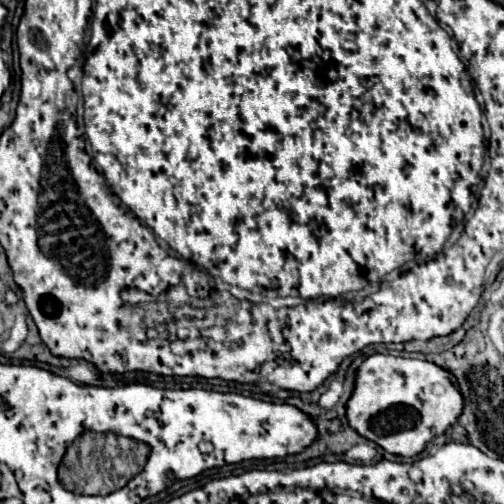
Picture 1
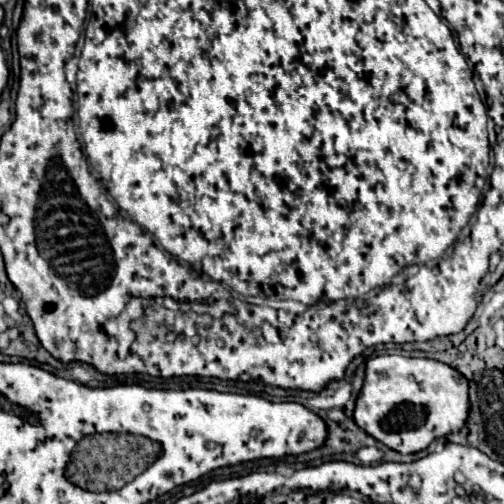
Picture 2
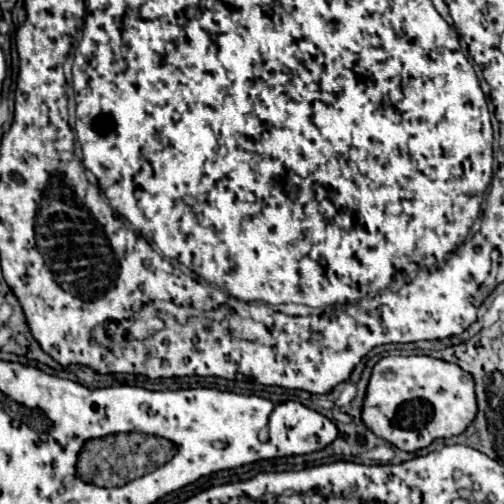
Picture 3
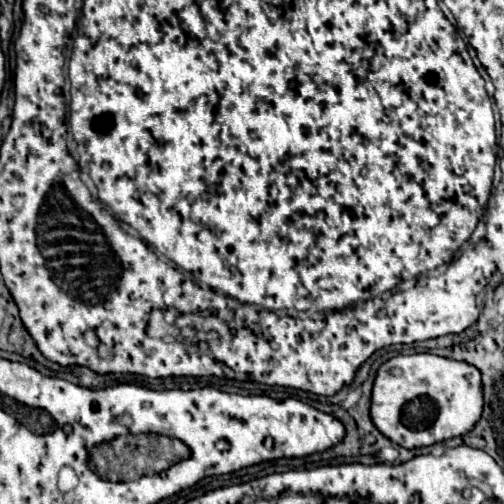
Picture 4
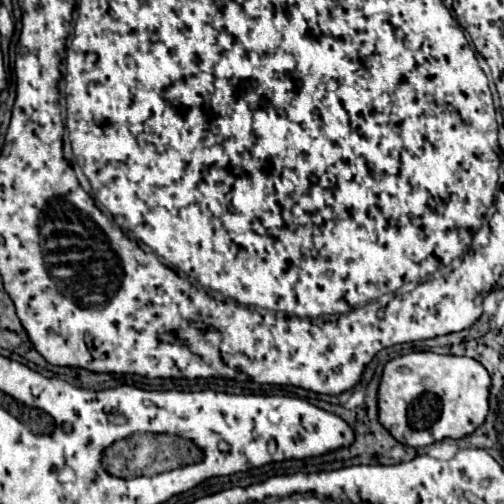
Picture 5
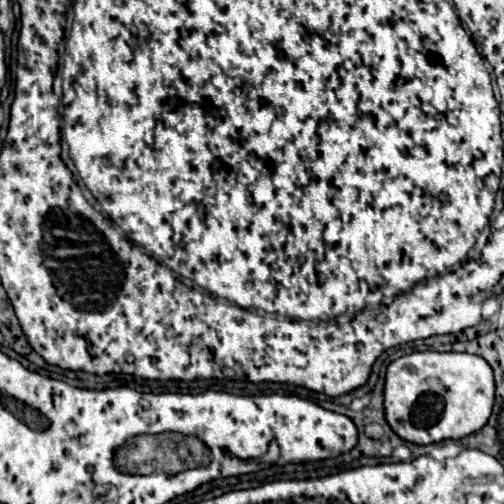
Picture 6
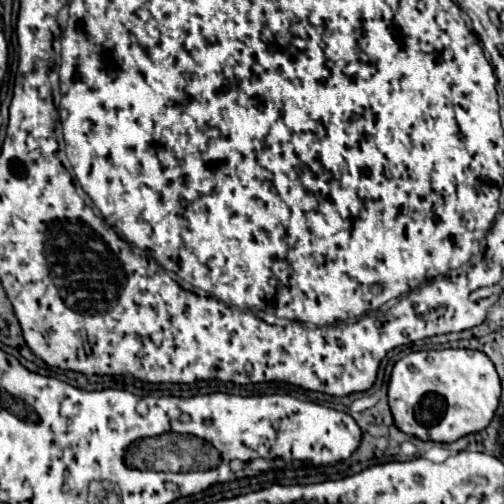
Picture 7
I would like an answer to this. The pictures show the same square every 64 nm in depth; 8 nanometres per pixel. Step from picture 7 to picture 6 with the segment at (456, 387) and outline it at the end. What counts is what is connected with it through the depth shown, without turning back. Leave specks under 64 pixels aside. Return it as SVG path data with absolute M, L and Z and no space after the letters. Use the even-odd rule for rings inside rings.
M432 350L412 352L388 366L384 384L386 420L406 442L432 444L460 440L484 428L492 414L494 394L494 374L482 356Z

